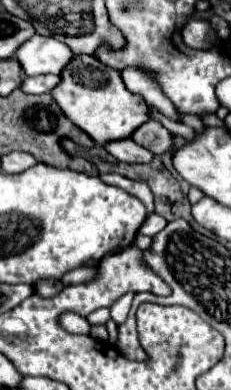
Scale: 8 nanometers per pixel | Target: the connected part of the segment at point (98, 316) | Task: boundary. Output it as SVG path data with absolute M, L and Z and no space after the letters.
M98 308L98 310L94 310L92 314L88 314L88 318L86 318L92 326L94 324L106 324L108 320L110 320L110 310L108 308Z

